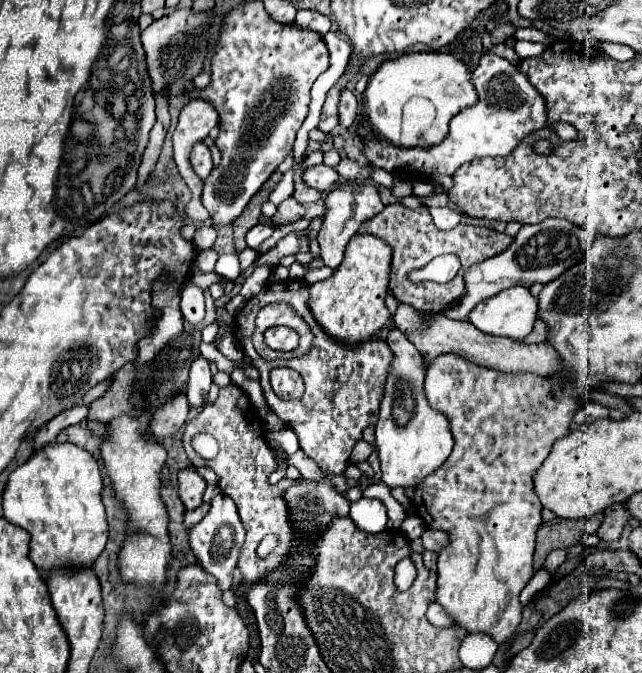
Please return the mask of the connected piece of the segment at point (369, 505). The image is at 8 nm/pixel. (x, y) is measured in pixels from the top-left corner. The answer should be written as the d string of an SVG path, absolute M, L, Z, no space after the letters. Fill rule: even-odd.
M366 498L350 504L350 518L356 524L358 530L364 530L366 534L382 532L388 524L386 506L380 500Z

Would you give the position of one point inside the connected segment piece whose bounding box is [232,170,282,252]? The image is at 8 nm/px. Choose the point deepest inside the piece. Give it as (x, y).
(249, 219)

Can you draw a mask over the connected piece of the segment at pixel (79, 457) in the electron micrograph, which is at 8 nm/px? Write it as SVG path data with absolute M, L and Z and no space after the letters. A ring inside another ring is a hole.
M52 442L36 450L10 476L2 494L4 518L30 534L30 560L42 570L64 566L92 566L106 546L108 522L102 504L102 476L96 458L70 442Z

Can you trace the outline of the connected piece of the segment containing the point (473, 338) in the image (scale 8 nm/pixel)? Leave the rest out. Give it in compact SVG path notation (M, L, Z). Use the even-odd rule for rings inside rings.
M398 304L396 310L396 324L402 332L406 332L407 338L412 340L412 344L416 346L424 359L425 366L442 354L458 354L478 366L486 366L486 368L494 368L500 372L532 372L538 376L552 376L552 374L562 374L564 372L564 364L560 362L556 348L542 342L542 344L524 344L512 338L502 338L502 336L492 336L492 334L484 334L480 330L476 330L476 326L472 326L468 320L466 322L456 322L450 318L444 318L444 314L440 312L438 318L434 318L434 322L430 326L420 326L420 312L414 310L408 304Z

